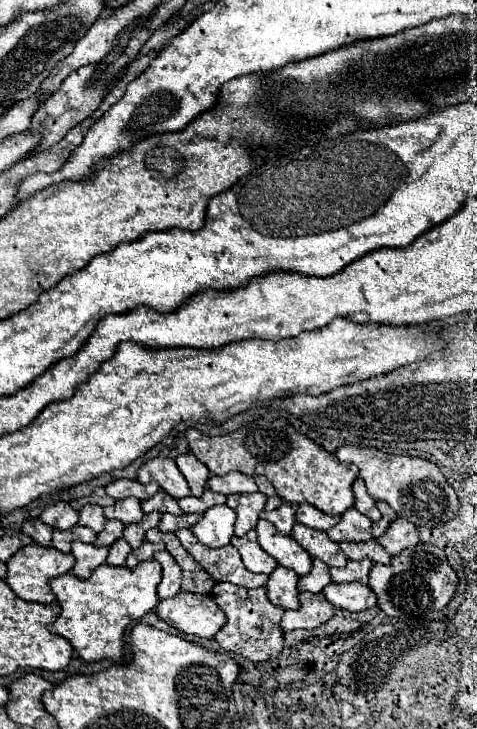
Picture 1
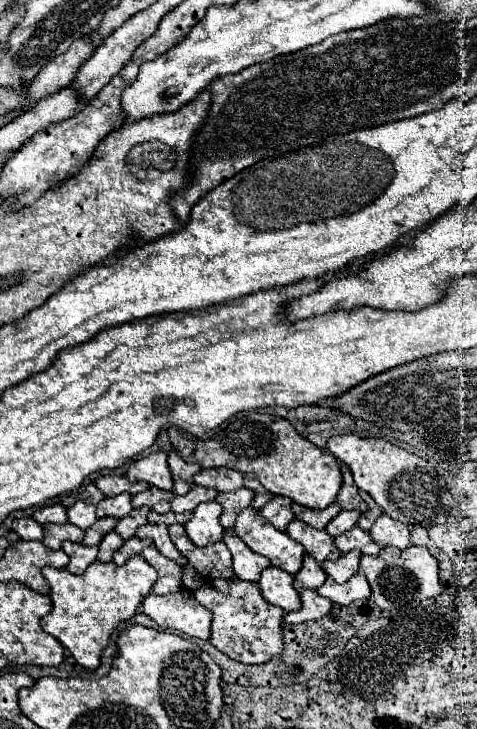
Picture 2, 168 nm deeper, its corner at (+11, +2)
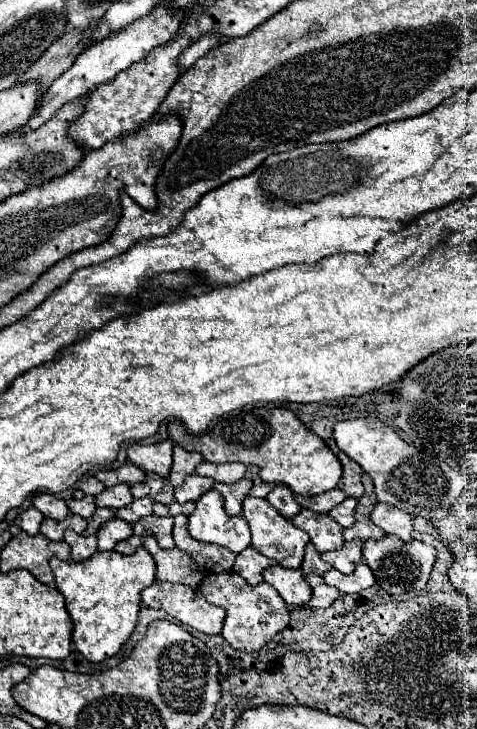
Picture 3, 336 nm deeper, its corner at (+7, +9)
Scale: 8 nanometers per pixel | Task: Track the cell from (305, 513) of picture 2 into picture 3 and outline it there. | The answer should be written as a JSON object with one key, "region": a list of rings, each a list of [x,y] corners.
{"region":[[[335,487],[327,493],[321,493],[321,495],[313,495],[313,497],[301,497],[301,495],[295,495],[295,501],[305,507],[305,509],[311,509],[311,511],[317,511],[317,513],[329,513],[335,505],[339,505],[343,499],[345,499],[345,491],[341,487]]]}

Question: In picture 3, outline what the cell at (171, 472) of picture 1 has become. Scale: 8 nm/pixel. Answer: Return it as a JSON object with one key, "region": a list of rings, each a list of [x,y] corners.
{"region":[[[171,439],[155,443],[155,445],[133,443],[127,447],[127,457],[133,465],[143,469],[145,473],[159,473],[161,477],[169,475],[171,453],[173,453],[173,441]]]}

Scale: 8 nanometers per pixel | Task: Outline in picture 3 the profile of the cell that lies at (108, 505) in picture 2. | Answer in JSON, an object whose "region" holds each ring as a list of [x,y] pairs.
{"region":[[[119,483],[113,487],[107,487],[103,493],[95,495],[95,505],[97,507],[111,507],[111,509],[121,509],[133,501],[133,495],[129,491],[129,485]]]}

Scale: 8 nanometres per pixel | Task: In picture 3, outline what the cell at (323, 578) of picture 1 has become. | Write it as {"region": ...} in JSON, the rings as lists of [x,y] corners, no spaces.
{"region":[[[307,543],[307,549],[305,549],[305,557],[303,557],[303,563],[301,563],[301,571],[307,575],[307,573],[317,573],[317,575],[325,575],[327,571],[331,569],[329,563],[325,563],[321,559],[321,555],[317,553],[317,549],[313,547],[313,543]]]}

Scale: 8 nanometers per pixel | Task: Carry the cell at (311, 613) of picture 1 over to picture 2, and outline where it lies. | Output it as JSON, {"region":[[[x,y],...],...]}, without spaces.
{"region":[[[301,590],[299,596],[301,596],[301,608],[295,610],[295,612],[287,612],[283,616],[285,624],[301,624],[301,622],[307,622],[307,620],[323,618],[333,606],[333,602],[319,596],[317,590]]]}

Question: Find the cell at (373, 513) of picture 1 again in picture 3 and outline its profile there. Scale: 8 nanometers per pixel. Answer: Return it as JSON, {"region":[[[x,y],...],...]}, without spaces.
{"region":[[[327,439],[327,445],[329,445],[329,449],[337,455],[337,459],[339,459],[341,465],[343,465],[343,477],[341,477],[341,487],[343,487],[343,491],[345,491],[349,497],[359,499],[359,497],[363,495],[363,483],[361,483],[363,471],[361,471],[361,467],[359,467],[355,461],[351,461],[351,459],[335,445],[335,439]]]}

